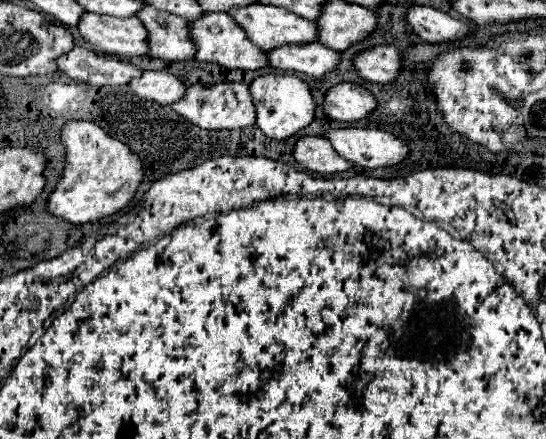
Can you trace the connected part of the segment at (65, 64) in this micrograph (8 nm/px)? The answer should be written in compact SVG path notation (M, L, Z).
M81 46L73 48L73 52L61 56L57 62L59 70L69 78L93 86L123 86L143 74L143 70L131 62L123 62L113 56L99 56Z

